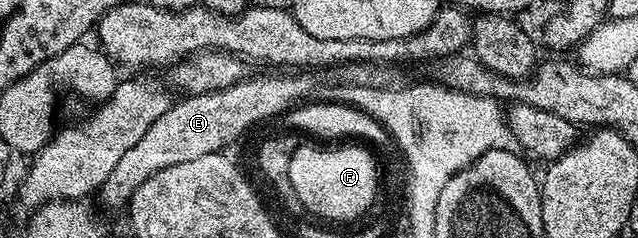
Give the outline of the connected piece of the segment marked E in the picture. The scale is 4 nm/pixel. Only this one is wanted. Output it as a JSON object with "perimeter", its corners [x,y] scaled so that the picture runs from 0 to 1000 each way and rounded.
{"perimeter":[[[473,303],[469,311],[448,311],[455,319],[408,319],[397,328],[389,319],[386,332],[378,336],[376,349],[367,349],[351,378],[332,382],[326,395],[292,403],[285,424],[274,424],[257,479],[251,487],[238,521],[237,542],[226,563],[226,576],[213,597],[182,681],[182,702],[169,731],[169,748],[163,756],[154,803],[154,832],[166,874],[188,887],[196,878],[204,853],[205,824],[213,807],[216,782],[238,731],[245,731],[255,706],[282,689],[284,681],[295,681],[321,655],[321,647],[348,639],[357,605],[373,584],[395,521],[401,521],[411,504],[417,504],[426,487],[450,475],[458,450],[462,450],[470,424],[481,416],[495,370],[498,328],[484,303]]]}

